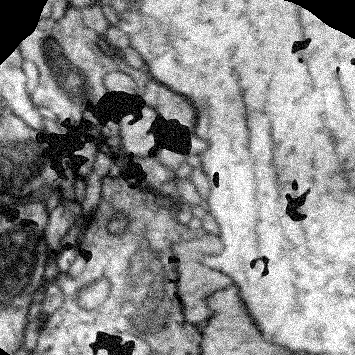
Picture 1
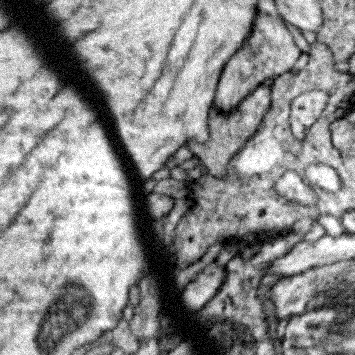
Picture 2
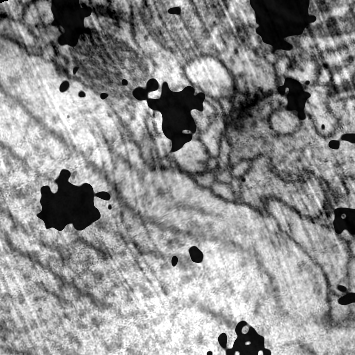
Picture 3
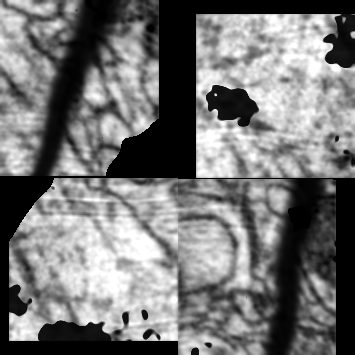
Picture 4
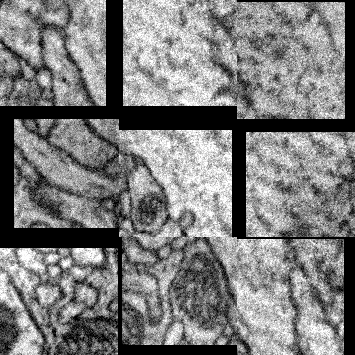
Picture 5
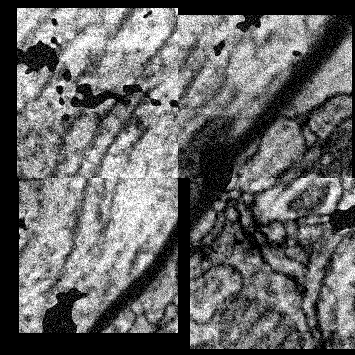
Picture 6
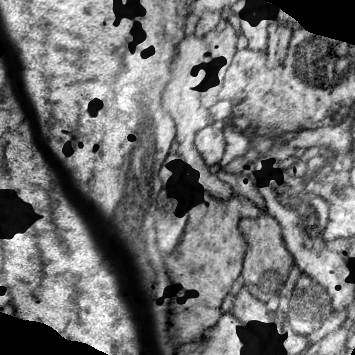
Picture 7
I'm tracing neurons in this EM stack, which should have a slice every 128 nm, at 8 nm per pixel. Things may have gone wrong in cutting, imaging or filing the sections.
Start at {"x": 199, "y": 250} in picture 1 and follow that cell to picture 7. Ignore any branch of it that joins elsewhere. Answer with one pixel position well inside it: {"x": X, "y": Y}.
{"x": 265, "y": 266}

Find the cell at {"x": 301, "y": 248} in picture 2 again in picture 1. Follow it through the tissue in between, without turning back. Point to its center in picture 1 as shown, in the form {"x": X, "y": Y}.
{"x": 64, "y": 215}

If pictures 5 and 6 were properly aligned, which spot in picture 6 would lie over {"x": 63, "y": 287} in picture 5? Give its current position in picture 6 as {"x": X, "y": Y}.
{"x": 285, "y": 257}

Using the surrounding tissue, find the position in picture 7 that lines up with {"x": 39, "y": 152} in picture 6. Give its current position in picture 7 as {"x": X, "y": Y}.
{"x": 15, "y": 133}

